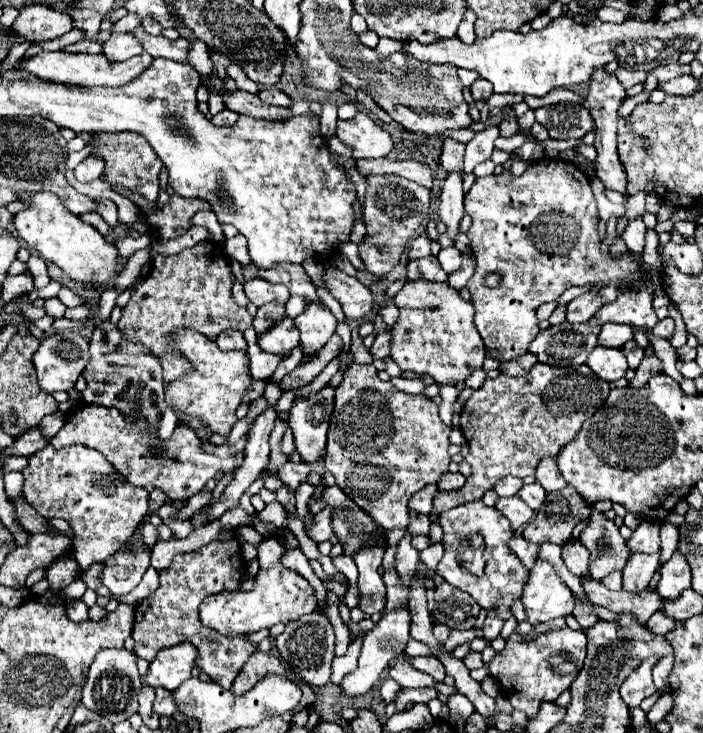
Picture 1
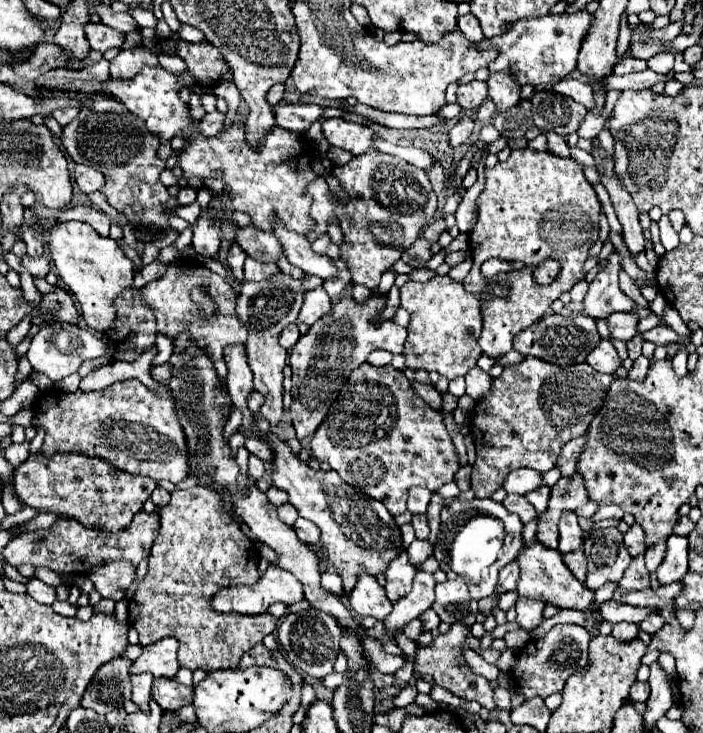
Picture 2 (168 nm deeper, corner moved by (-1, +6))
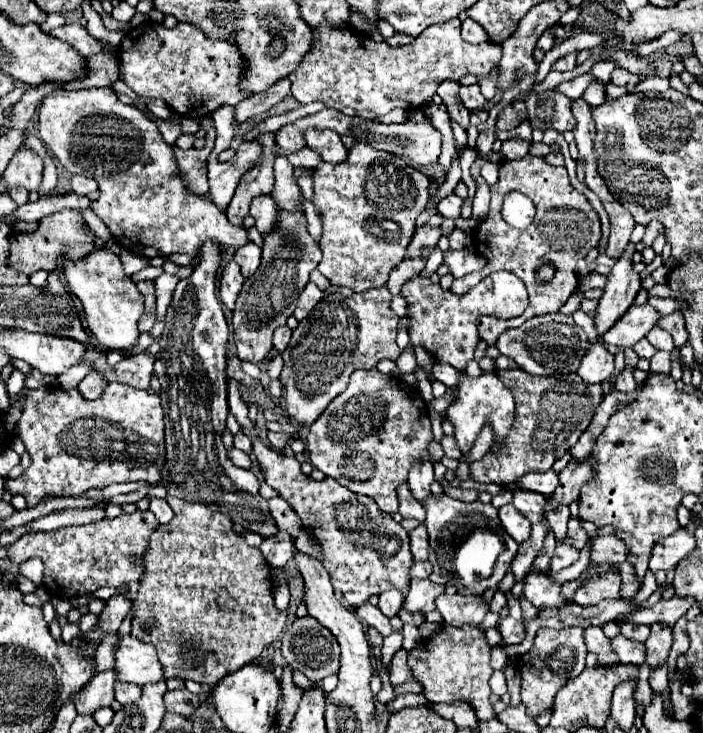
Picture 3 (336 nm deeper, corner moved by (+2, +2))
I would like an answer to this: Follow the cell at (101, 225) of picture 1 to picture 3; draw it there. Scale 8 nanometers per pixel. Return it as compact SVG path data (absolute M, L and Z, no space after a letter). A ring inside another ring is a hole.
M62 210L38 222L38 230L34 232L12 232L10 234L10 248L8 248L8 266L24 272L26 276L40 270L46 272L57 269L57 260L69 258L72 261L90 254L94 250L94 236L84 228L84 220L76 210Z

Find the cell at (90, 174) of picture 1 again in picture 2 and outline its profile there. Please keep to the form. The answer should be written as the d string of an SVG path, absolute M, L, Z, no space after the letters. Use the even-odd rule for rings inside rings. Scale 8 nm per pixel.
M77 164L75 166L75 182L81 188L81 192L91 194L91 192L95 192L95 190L99 190L103 186L105 178L95 168L91 168L87 164Z

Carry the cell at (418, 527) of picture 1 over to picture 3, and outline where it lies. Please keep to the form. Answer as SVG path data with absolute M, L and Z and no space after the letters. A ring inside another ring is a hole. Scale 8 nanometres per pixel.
M424 524L410 532L410 550L414 560L428 560L428 532Z

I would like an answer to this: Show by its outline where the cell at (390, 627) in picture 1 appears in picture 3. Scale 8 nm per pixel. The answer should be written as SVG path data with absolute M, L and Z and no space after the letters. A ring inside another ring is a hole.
M412 580L404 606L410 612L422 612L422 614L432 612L432 610L436 610L434 600L442 592L444 592L444 586L440 586L440 584L434 584L430 580Z

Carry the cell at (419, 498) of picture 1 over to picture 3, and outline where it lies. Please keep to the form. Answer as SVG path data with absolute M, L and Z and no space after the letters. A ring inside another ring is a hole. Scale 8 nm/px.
M400 484L398 486L398 512L404 516L404 518L416 518L420 522L424 522L424 508L422 504L412 496L412 492L408 490L408 484Z

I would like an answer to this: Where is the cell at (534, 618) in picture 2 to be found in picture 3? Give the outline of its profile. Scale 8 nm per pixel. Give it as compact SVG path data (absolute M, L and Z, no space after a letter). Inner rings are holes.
M506 616L504 620L500 620L498 630L502 634L502 646L514 646L524 640L524 626L516 622L512 616Z

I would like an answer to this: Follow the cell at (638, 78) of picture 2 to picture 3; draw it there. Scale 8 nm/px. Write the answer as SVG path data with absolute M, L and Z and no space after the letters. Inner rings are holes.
M582 74L582 76L578 76L578 78L570 80L570 82L560 82L554 90L560 92L560 94L566 94L572 100L576 100L576 98L580 98L584 94L584 90L586 90L586 86L590 82L596 82L594 76L592 74Z

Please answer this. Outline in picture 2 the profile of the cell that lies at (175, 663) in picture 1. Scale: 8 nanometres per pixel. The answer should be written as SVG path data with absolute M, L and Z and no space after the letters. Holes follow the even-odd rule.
M163 638L151 646L145 646L141 656L133 662L131 674L151 672L155 678L159 676L173 678L179 670L177 650L179 650L179 642L175 638Z

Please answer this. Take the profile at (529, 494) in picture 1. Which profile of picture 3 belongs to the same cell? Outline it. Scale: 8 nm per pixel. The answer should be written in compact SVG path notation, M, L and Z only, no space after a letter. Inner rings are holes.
M516 490L512 504L520 514L524 514L530 522L542 522L542 514L546 508L546 496L530 492L530 490Z

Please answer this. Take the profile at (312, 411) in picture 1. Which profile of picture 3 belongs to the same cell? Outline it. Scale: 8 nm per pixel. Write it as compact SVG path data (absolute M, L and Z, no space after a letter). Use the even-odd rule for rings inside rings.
M386 286L372 288L360 294L352 294L344 298L340 292L326 292L326 296L316 304L308 318L300 320L292 330L292 340L288 348L282 352L284 370L280 374L282 380L282 400L280 408L284 414L294 418L302 426L312 426L312 422L326 410L326 406L348 386L348 378L354 370L372 370L380 360L396 360L400 356L400 348L396 344L396 332L400 318L390 308L392 294Z

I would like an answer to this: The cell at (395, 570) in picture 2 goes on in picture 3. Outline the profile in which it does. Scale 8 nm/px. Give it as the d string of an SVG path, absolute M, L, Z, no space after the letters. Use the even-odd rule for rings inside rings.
M390 590L390 592L380 594L378 608L380 608L380 612L382 612L384 616L392 618L392 616L396 616L396 614L398 614L398 610L400 610L402 602L404 602L404 596L402 596L398 590Z

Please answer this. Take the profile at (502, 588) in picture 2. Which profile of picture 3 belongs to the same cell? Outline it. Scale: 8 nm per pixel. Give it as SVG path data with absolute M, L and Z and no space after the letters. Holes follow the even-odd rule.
M546 522L532 524L532 536L524 544L520 544L518 554L512 562L512 572L514 572L516 580L522 580L528 574L528 570L532 568L532 562L534 562L536 554L542 550L542 544L544 544L544 538L548 532L550 532L550 528Z

